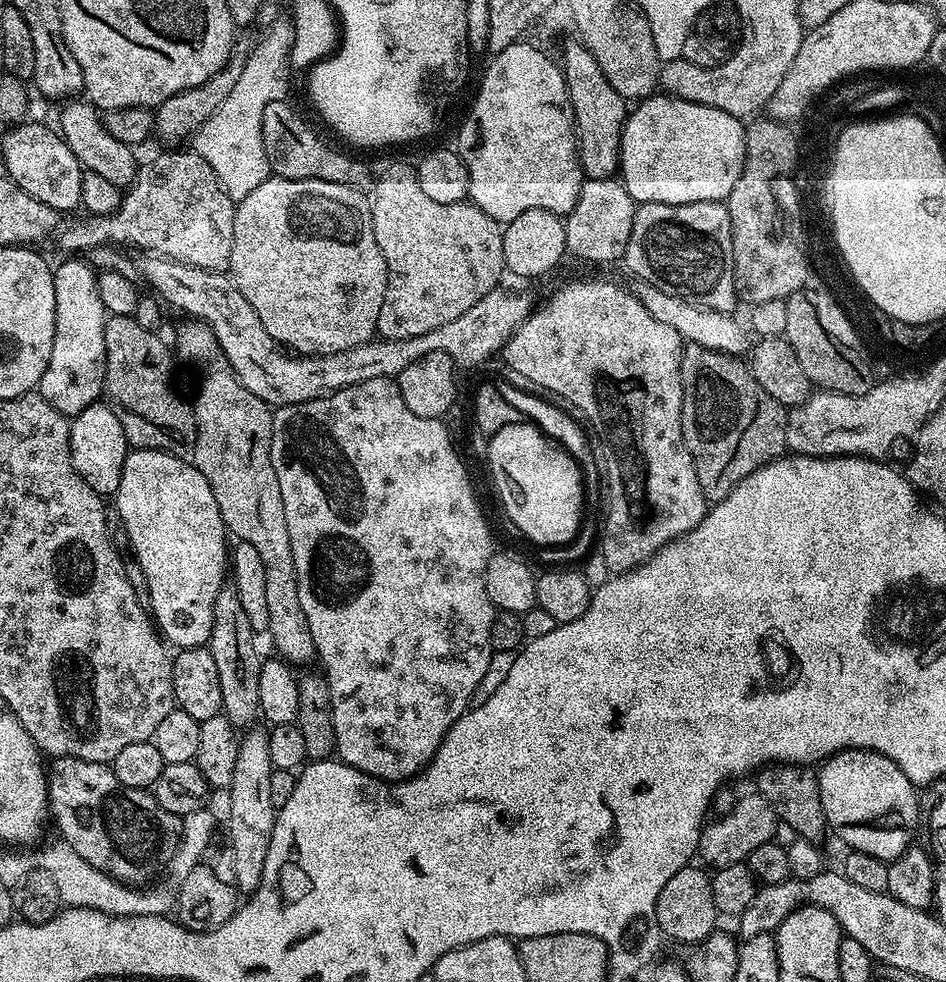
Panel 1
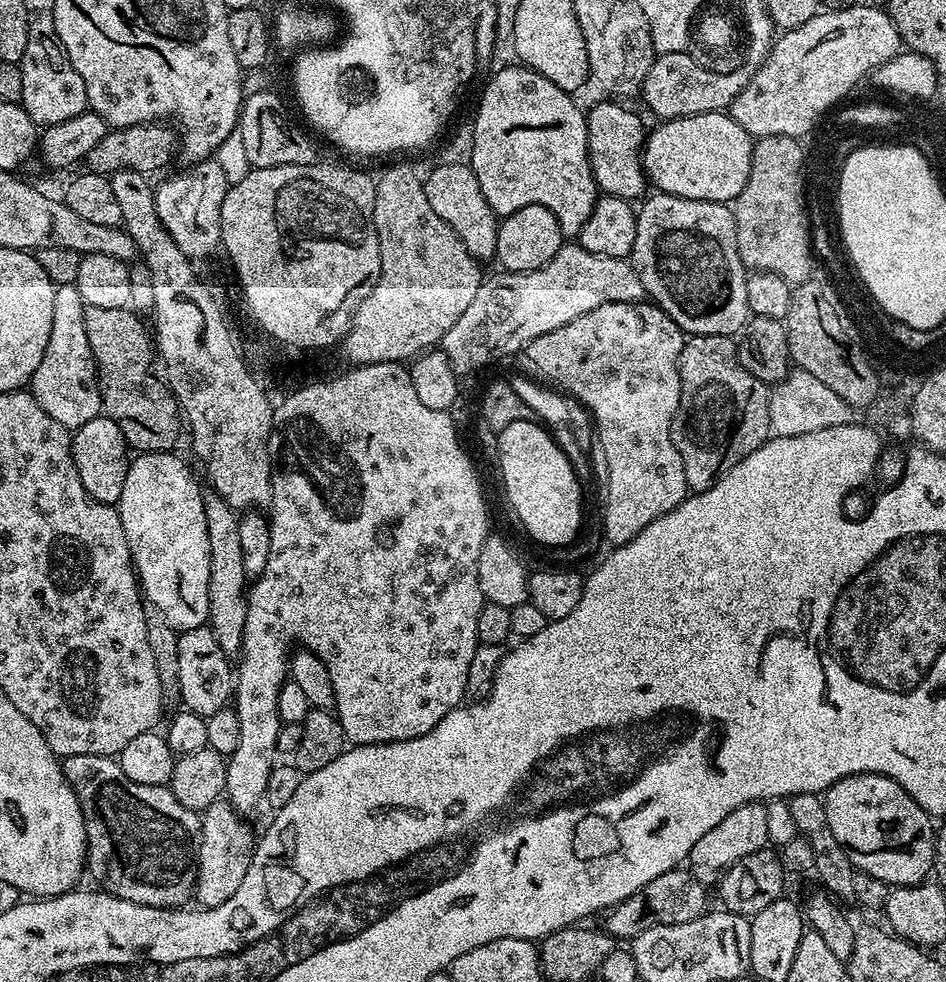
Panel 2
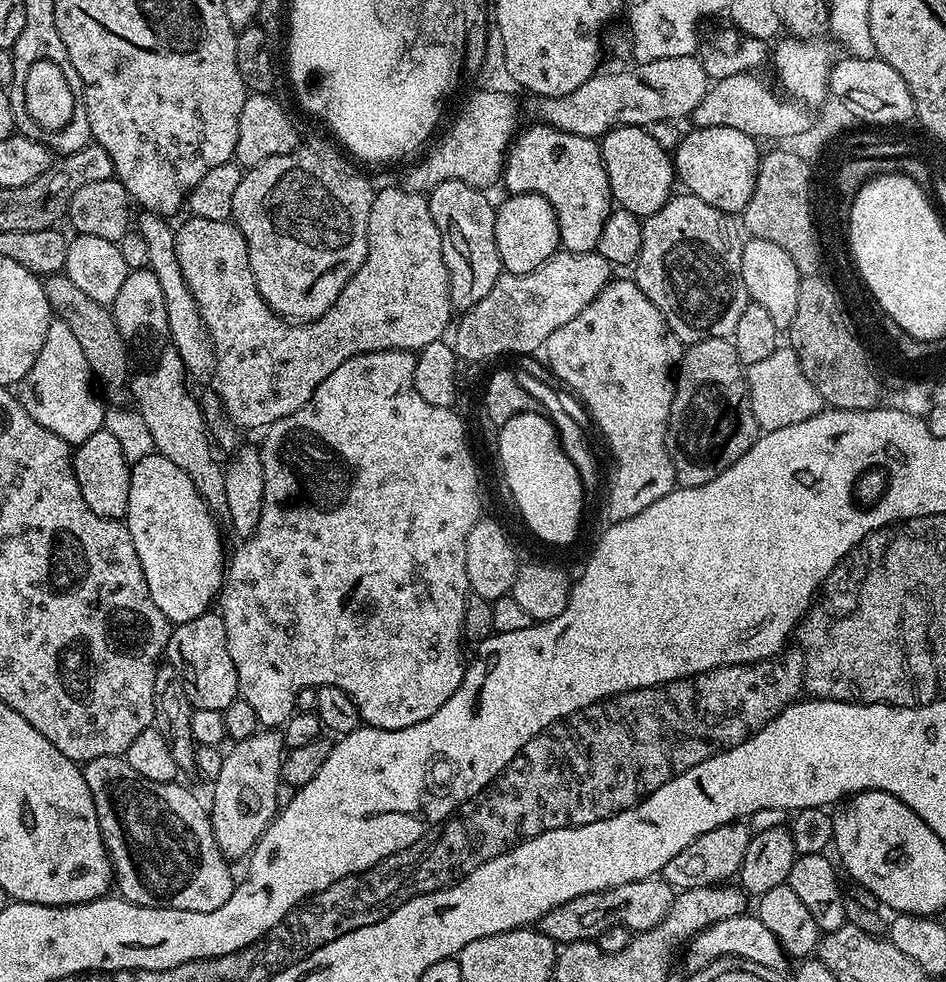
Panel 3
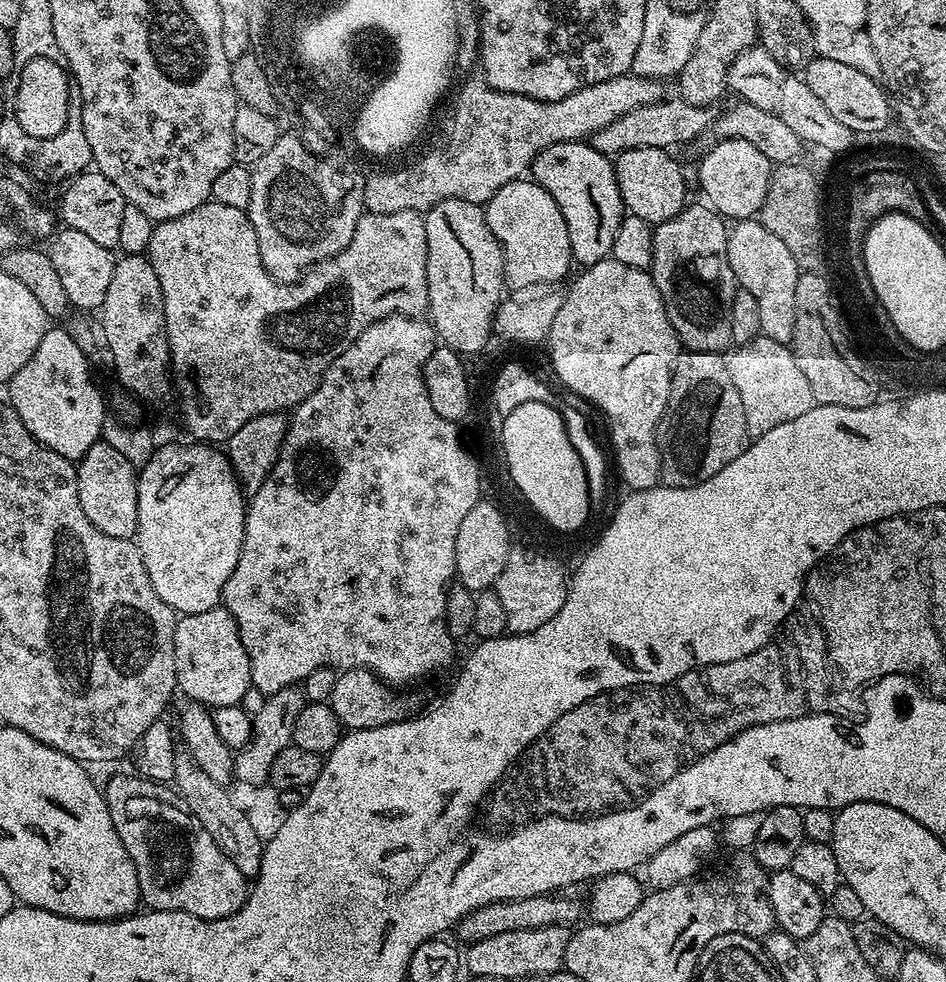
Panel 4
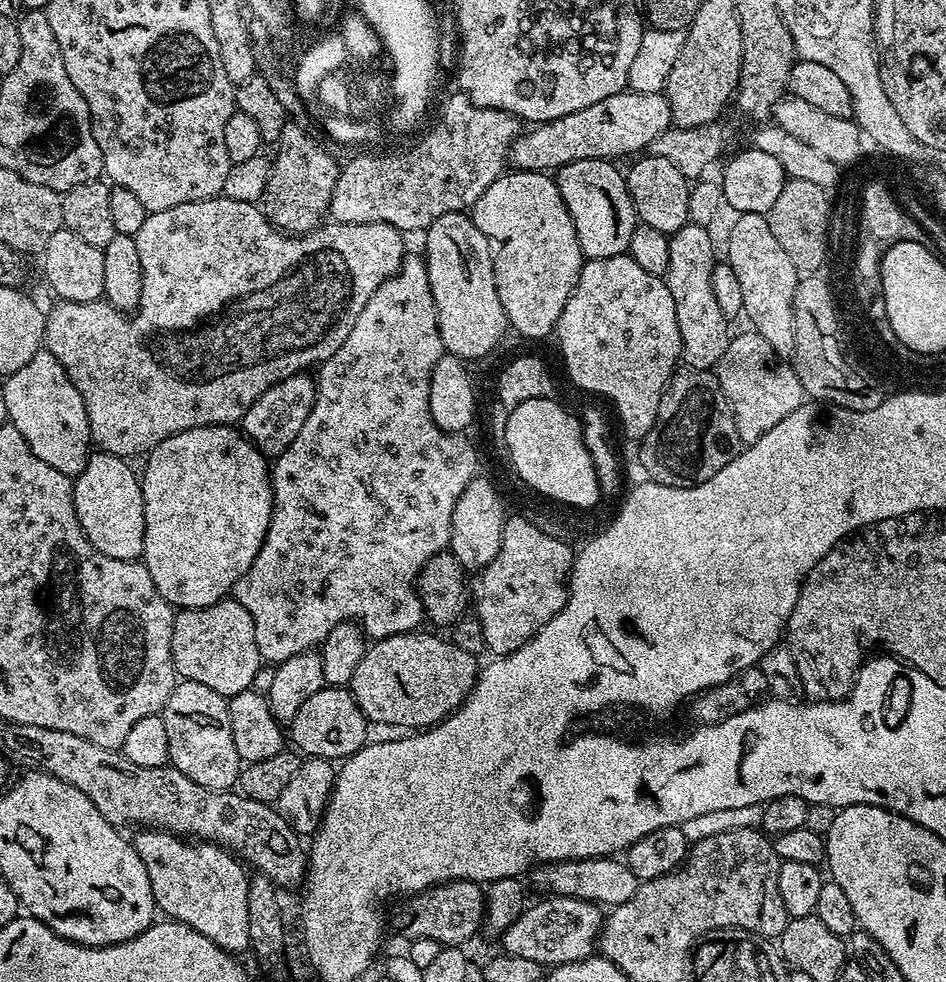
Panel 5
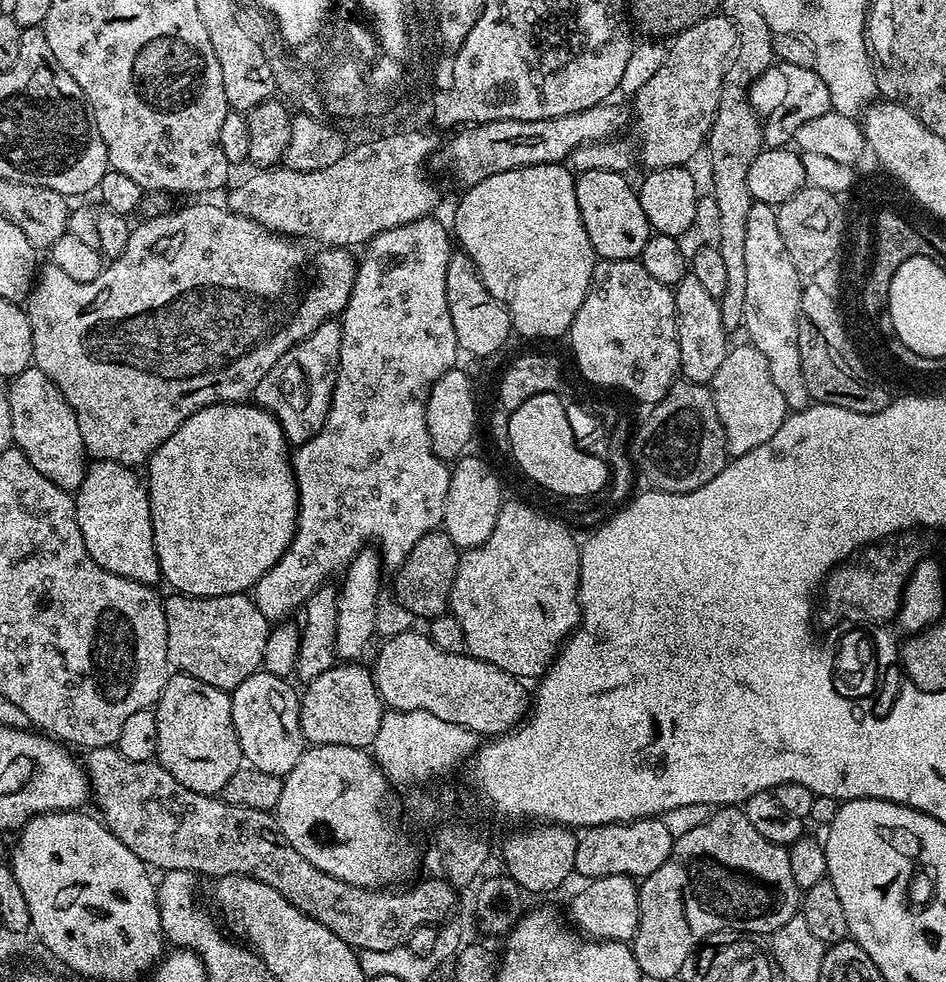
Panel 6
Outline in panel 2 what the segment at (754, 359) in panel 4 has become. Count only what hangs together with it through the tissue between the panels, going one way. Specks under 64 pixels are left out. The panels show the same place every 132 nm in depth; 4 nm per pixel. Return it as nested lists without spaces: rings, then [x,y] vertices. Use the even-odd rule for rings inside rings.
[[[801,368],[789,371],[788,377],[769,391],[768,410],[768,430],[772,436],[814,434],[814,430],[826,430],[826,426],[851,424],[854,420],[854,411],[846,401],[838,398],[838,394],[830,390],[830,386],[822,386],[822,382],[814,378],[814,374],[806,374],[806,370]]]

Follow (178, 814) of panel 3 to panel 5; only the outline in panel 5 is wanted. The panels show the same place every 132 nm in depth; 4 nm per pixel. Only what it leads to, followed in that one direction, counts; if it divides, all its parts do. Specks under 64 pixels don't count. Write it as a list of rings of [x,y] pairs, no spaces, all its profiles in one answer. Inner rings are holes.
[[[146,828],[137,831],[134,847],[138,858],[146,866],[146,874],[150,878],[150,890],[154,894],[157,909],[167,919],[177,920],[180,924],[198,930],[210,942],[219,948],[240,954],[250,944],[250,902],[248,901],[249,873],[245,865],[231,852],[211,842],[193,842],[191,839],[176,836],[172,832],[164,832],[160,828]]]

